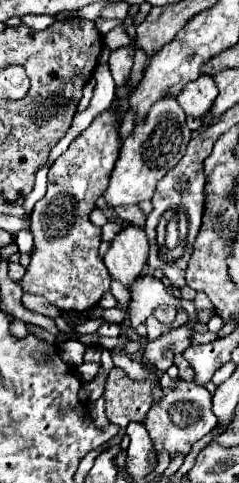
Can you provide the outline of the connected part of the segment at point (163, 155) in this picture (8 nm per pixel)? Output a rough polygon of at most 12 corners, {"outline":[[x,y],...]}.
{"outline":[[174,95],[124,139],[104,199],[136,205],[192,139]]}

